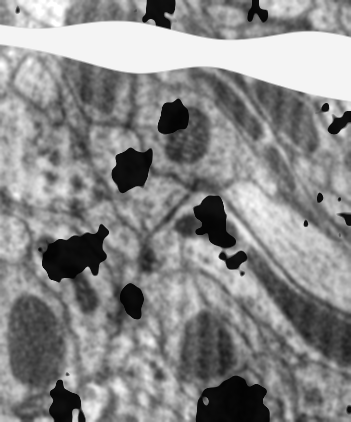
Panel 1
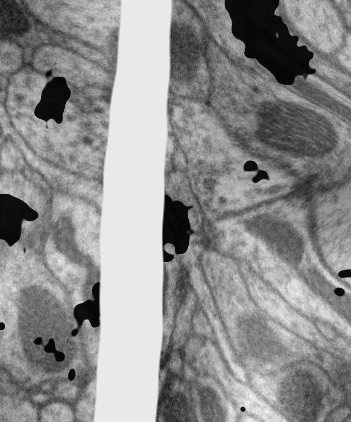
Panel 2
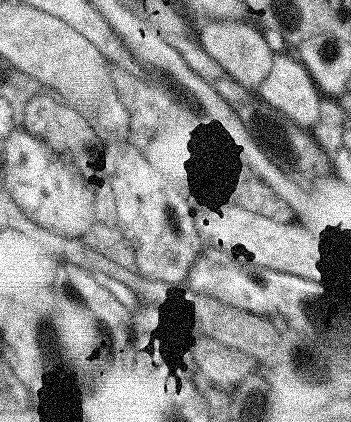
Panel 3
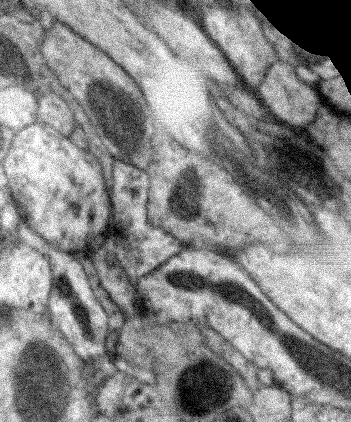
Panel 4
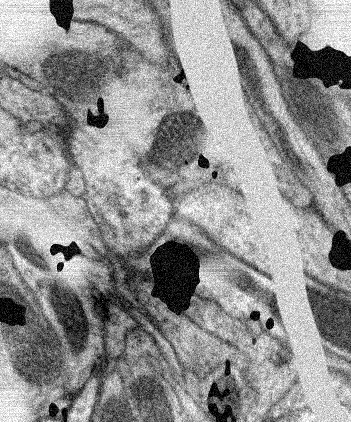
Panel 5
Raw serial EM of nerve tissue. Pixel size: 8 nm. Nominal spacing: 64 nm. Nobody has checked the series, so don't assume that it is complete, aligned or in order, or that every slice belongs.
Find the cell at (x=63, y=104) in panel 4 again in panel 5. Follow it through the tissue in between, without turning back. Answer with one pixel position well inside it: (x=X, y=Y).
(x=13, y=96)

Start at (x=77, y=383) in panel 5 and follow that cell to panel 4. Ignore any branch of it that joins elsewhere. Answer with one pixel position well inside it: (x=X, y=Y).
(x=77, y=314)

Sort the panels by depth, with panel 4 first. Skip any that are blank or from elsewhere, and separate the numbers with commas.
4, 1, 2, 5, 3

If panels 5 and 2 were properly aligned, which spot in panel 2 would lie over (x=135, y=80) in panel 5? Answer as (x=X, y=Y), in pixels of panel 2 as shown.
(x=209, y=59)

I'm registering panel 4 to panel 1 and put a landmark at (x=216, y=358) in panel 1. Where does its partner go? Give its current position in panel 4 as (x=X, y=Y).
(x=208, y=394)

